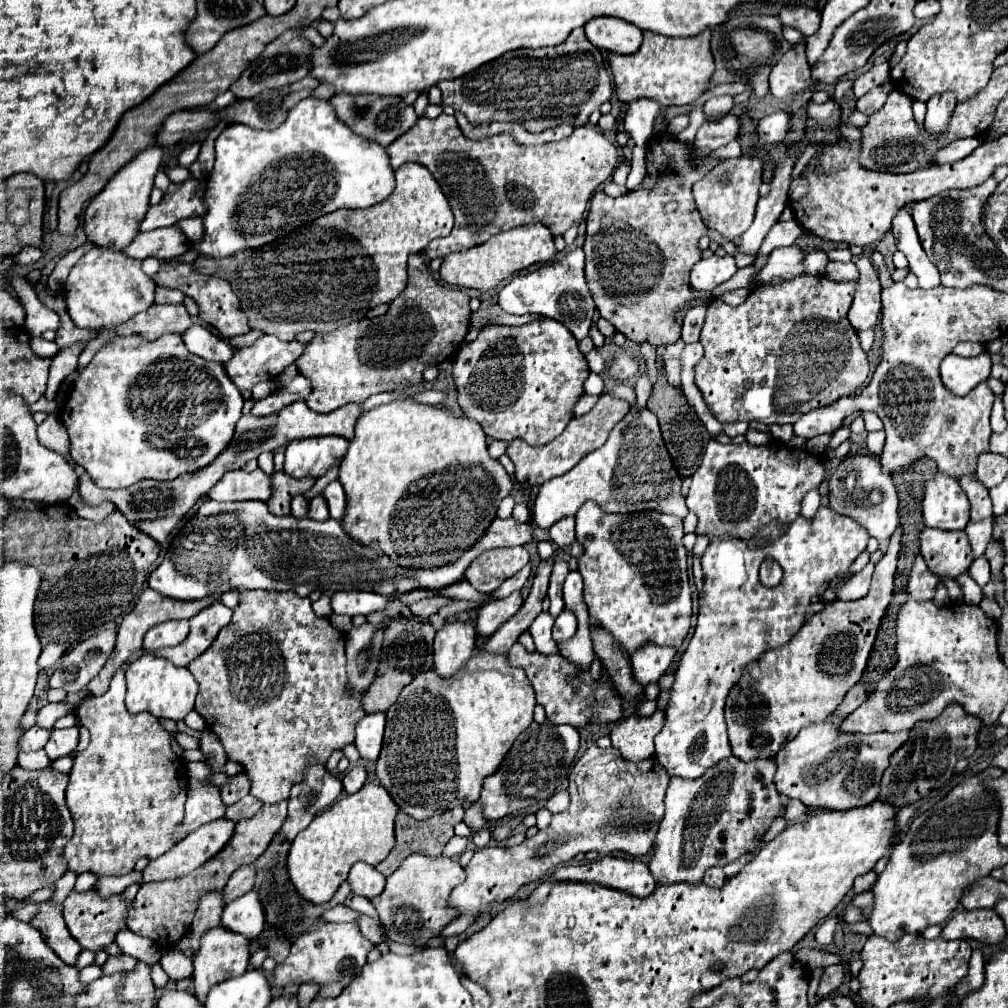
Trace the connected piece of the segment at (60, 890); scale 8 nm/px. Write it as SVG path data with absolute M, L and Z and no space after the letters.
M68 870L54 886L56 886L56 892L54 892L54 896L50 898L50 900L54 900L54 902L62 902L68 894L70 894L70 890L74 888L74 882L76 882L76 872L72 872L72 870Z

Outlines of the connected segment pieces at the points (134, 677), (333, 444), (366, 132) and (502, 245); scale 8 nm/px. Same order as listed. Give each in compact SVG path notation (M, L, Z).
M144 652L134 662L130 662L126 670L126 708L130 712L150 712L156 718L170 718L170 720L182 720L192 708L194 698L198 692L198 684L194 676L180 666L174 666L170 660L156 656L154 652Z
M318 436L294 440L286 448L284 474L292 478L320 478L336 458L342 458L348 440L338 436Z
M338 94L330 98L330 104L334 106L334 112L340 122L346 122L358 136L364 136L366 140L372 140L372 142L380 142L380 146L388 146L390 142L394 142L418 120L414 108L404 104L402 98L394 98L394 96L380 98L372 94L366 94L366 96Z
M534 222L534 224L524 224L520 228L494 234L484 244L472 246L470 250L462 250L458 254L448 254L440 266L440 278L446 284L452 286L462 286L462 288L476 288L476 290L490 290L504 278L512 276L514 272L528 268L536 262L548 262L556 256L556 246L552 240L552 234L546 226Z

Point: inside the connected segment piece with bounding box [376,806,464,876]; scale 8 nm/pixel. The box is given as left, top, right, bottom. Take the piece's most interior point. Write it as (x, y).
(430, 836)

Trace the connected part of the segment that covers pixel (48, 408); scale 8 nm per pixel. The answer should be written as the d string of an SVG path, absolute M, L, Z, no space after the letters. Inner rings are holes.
M44 396L34 404L30 405L30 411L32 412L32 415L39 411L44 411L48 414L54 413L56 408L57 408L56 401L55 400L47 401Z

